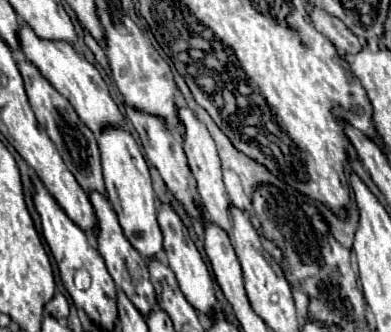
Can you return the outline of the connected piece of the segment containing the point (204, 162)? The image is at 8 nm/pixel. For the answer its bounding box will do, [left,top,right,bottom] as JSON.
[179,107,231,233]

